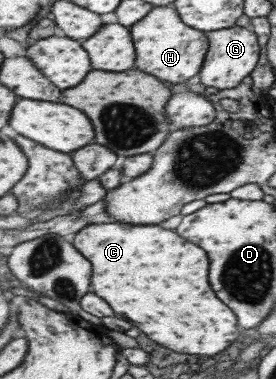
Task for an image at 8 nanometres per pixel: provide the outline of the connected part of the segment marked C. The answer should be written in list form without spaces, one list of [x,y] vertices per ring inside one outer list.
[[[112,222],[112,224],[88,224],[75,234],[76,248],[94,264],[94,292],[102,296],[116,314],[122,314],[136,322],[152,340],[162,346],[168,346],[176,352],[214,356],[230,348],[242,334],[238,318],[230,306],[226,306],[216,292],[212,290],[208,270],[210,260],[204,248],[188,242],[178,236],[174,230],[162,226],[128,226],[130,223]]]

